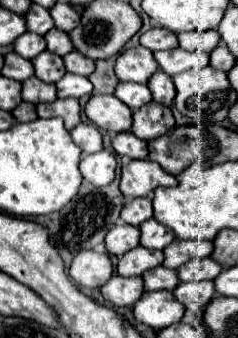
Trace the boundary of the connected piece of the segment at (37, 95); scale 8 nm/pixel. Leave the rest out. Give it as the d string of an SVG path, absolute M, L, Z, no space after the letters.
M37 76L29 78L23 82L23 100L31 102L31 104L39 104L39 102L53 102L57 98L57 88L55 84L47 84L41 82Z

